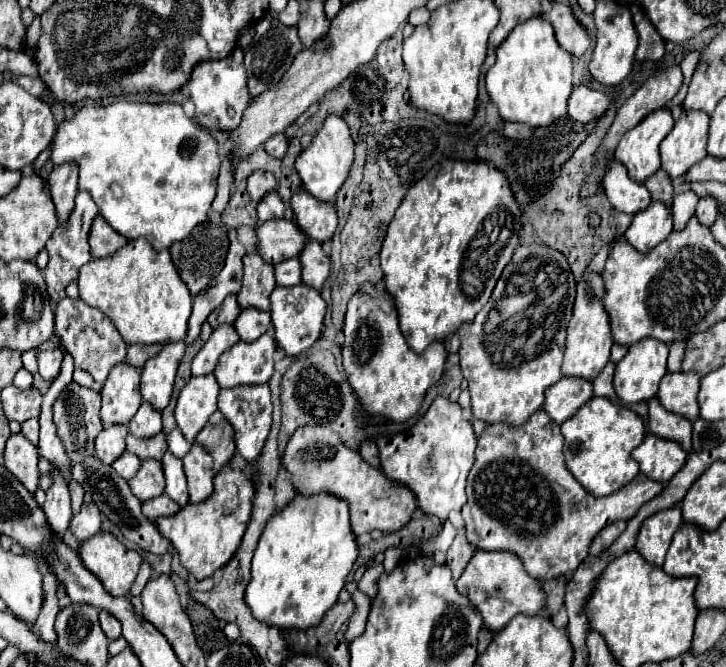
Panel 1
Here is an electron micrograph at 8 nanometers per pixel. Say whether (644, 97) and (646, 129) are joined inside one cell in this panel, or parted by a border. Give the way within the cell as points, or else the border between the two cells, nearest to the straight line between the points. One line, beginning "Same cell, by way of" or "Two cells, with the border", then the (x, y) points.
Two cells, with the border (613, 158), (618, 143), (625, 135), (625, 132), (637, 126), (649, 114), (665, 107)

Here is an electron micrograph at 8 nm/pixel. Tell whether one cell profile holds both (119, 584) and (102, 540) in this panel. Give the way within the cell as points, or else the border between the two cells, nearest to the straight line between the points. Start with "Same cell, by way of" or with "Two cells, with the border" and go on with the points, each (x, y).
Same cell, by way of (108, 565)

